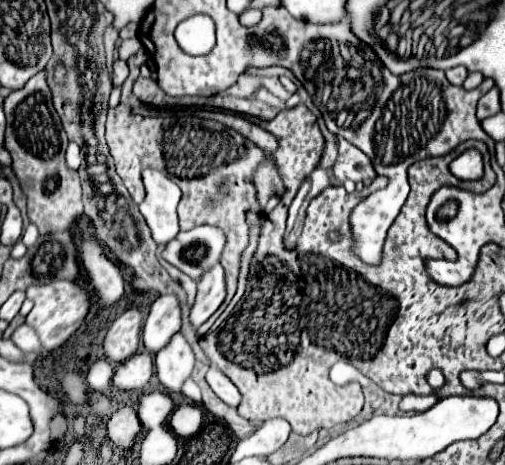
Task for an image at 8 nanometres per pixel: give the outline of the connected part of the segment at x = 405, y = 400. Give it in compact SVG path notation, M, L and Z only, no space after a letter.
M404 395L402 397L402 401L400 401L400 411L404 411L404 413L408 413L408 411L426 411L426 409L430 409L434 403L436 403L438 399L434 397L434 395Z

